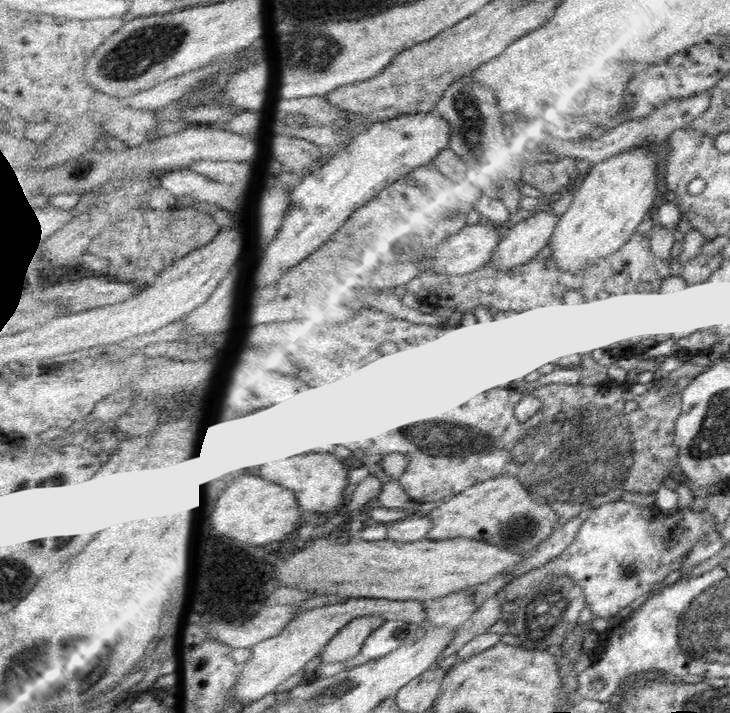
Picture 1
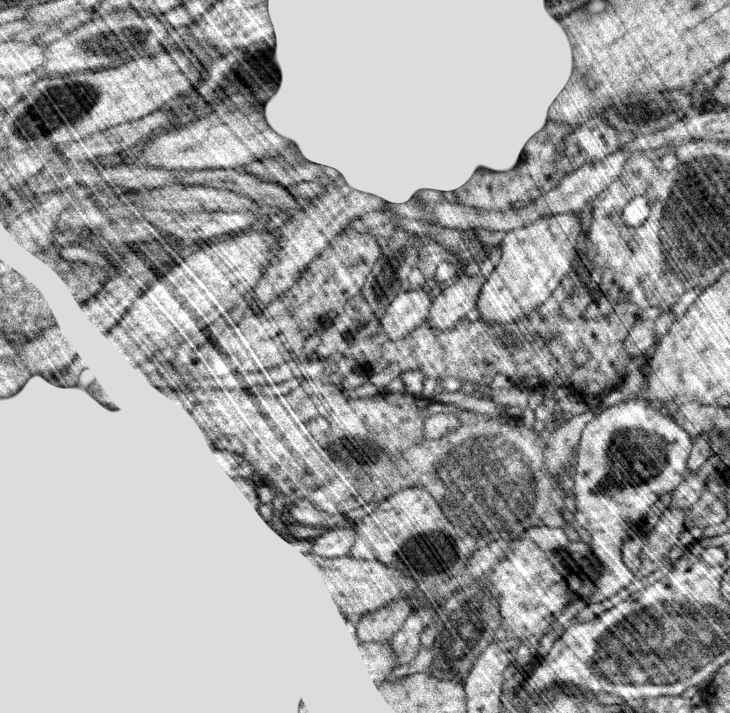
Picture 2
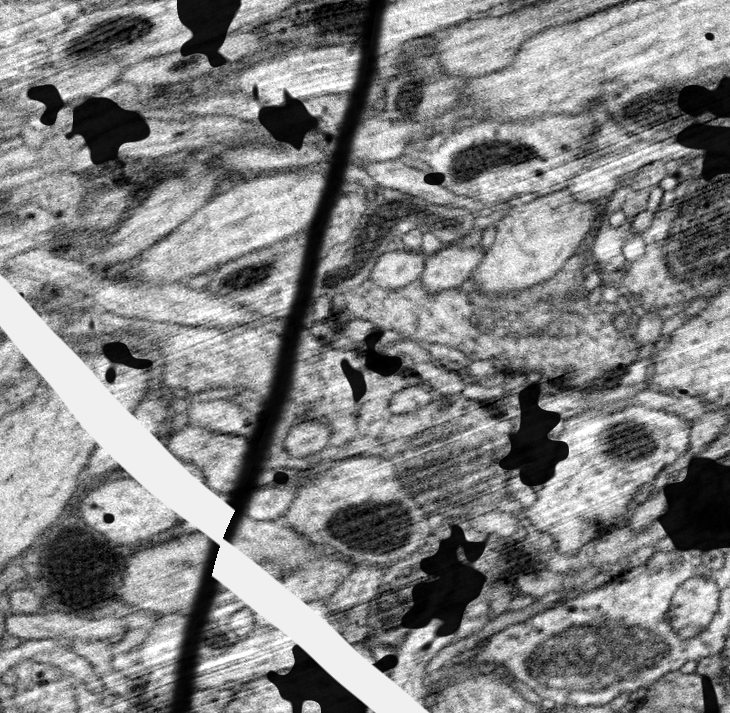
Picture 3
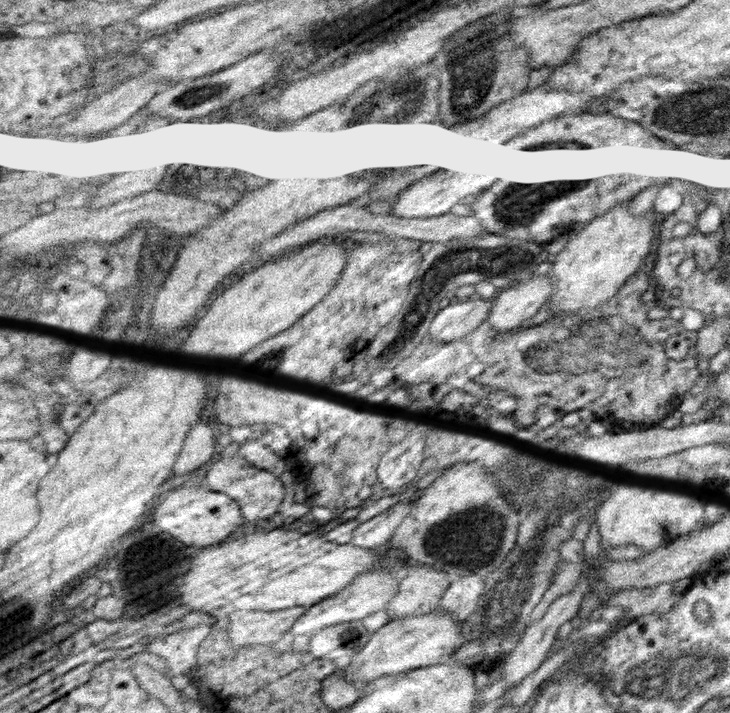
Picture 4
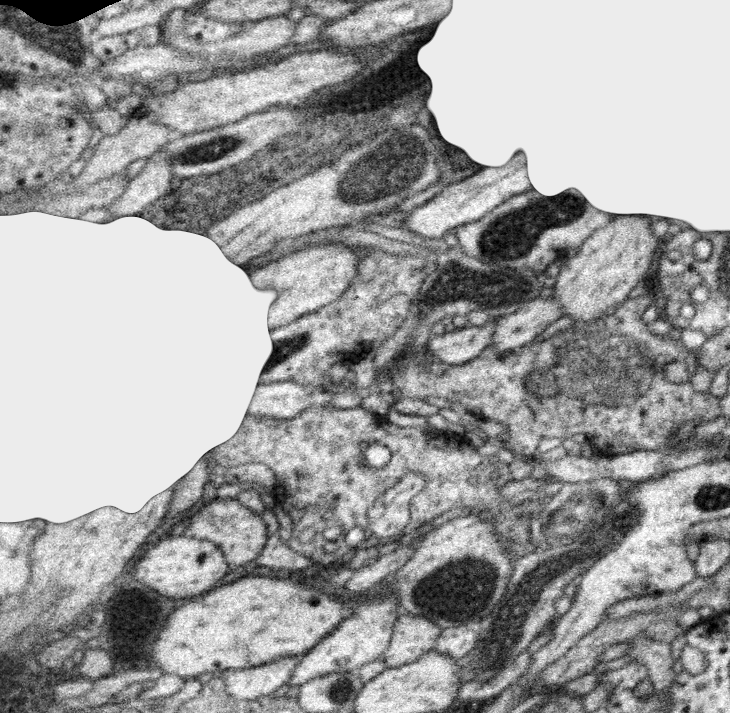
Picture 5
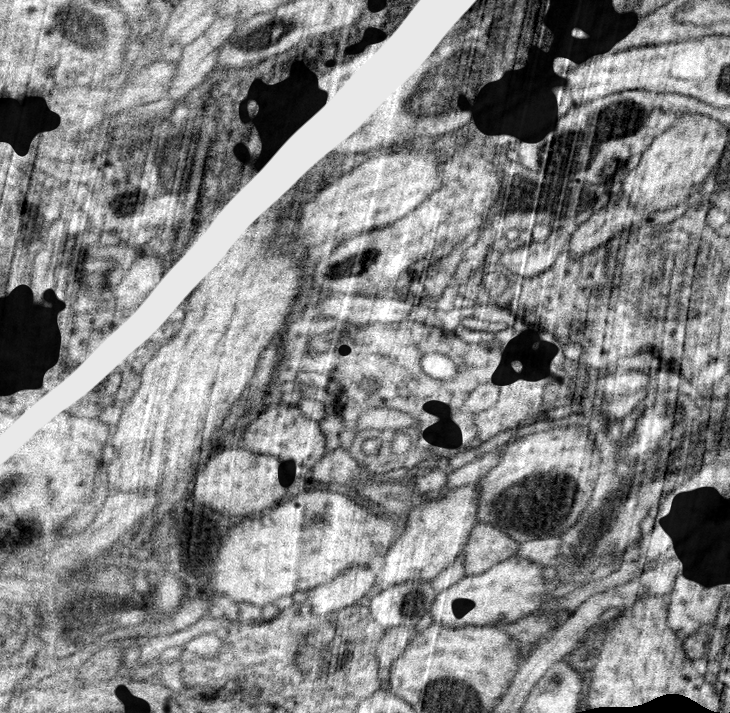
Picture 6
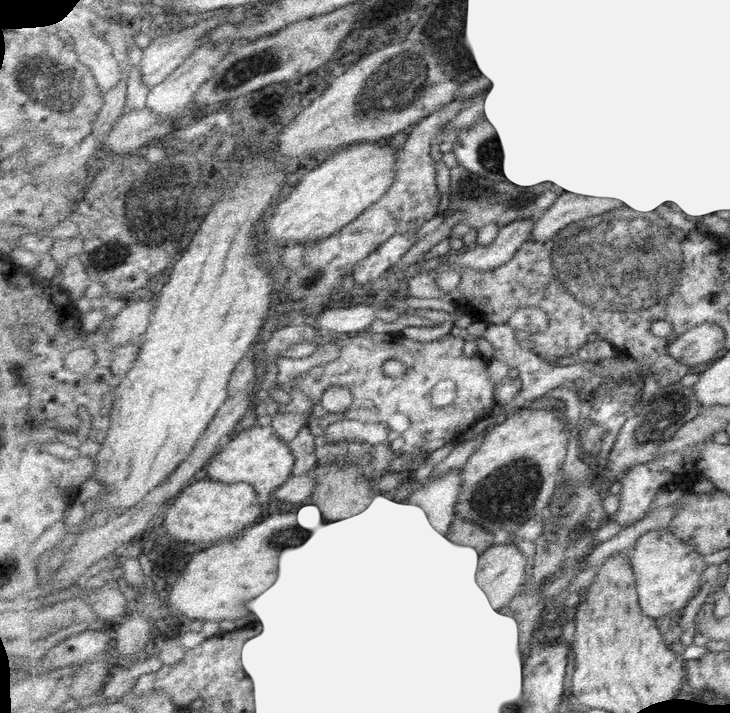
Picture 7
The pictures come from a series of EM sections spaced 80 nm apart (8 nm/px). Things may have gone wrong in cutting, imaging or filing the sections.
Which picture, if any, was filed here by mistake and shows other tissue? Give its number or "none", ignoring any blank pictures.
none

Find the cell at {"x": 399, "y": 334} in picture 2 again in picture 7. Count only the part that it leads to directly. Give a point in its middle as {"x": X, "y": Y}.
{"x": 486, "y": 257}

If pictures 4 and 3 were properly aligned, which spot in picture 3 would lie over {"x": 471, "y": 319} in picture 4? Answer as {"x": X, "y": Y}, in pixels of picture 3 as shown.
{"x": 414, "y": 270}

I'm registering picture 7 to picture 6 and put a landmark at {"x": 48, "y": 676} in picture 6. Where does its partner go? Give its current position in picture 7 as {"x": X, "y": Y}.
{"x": 28, "y": 706}

